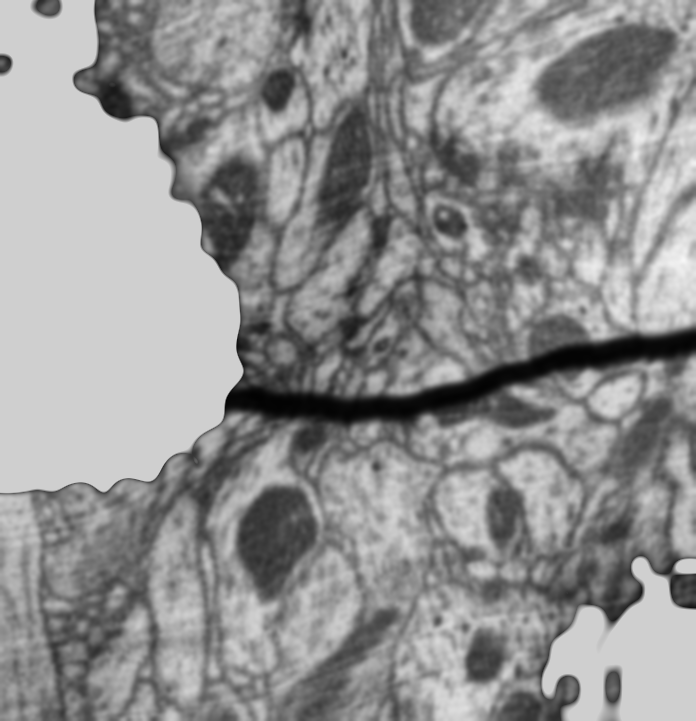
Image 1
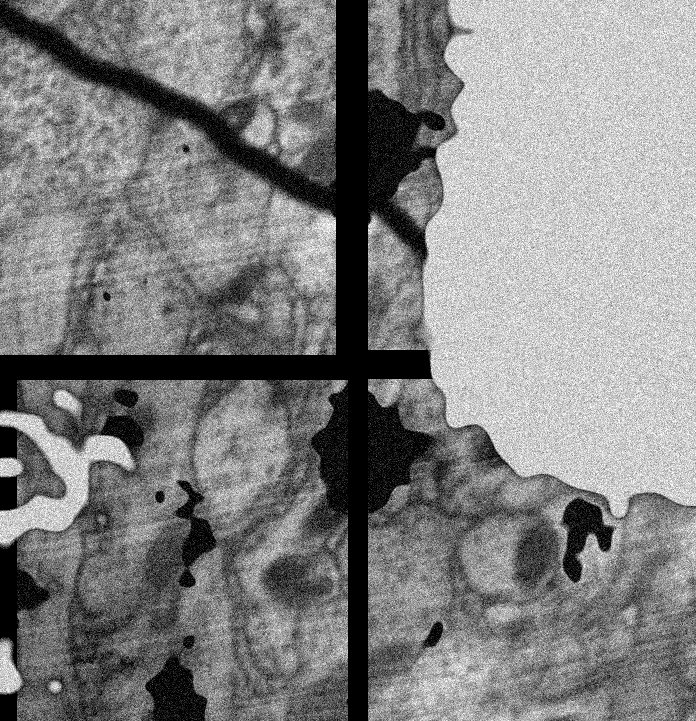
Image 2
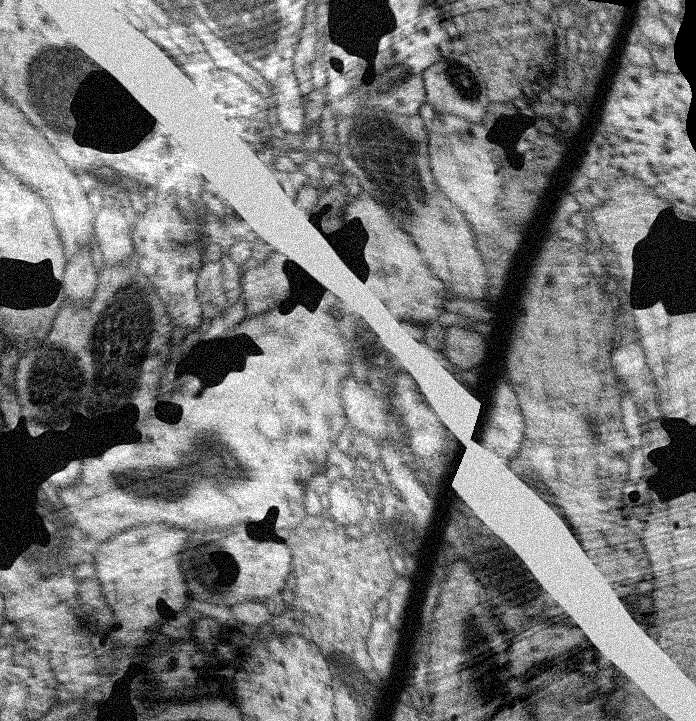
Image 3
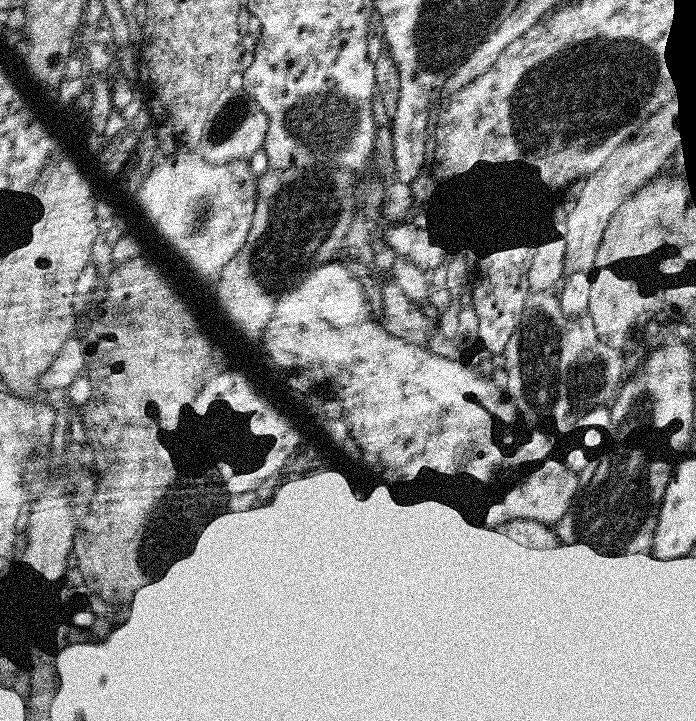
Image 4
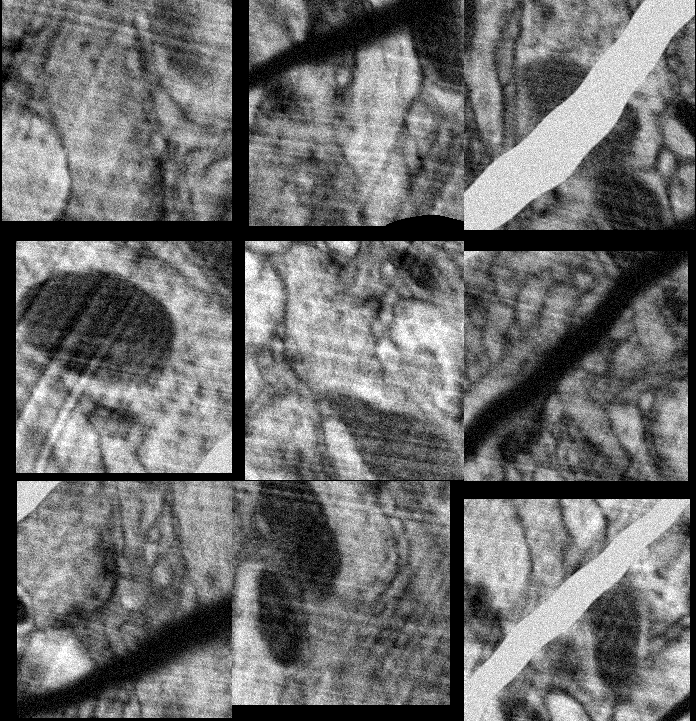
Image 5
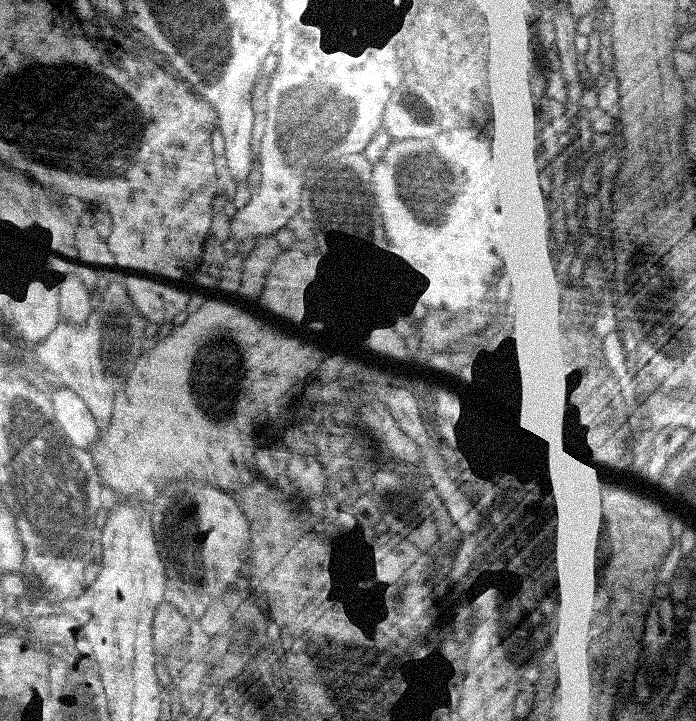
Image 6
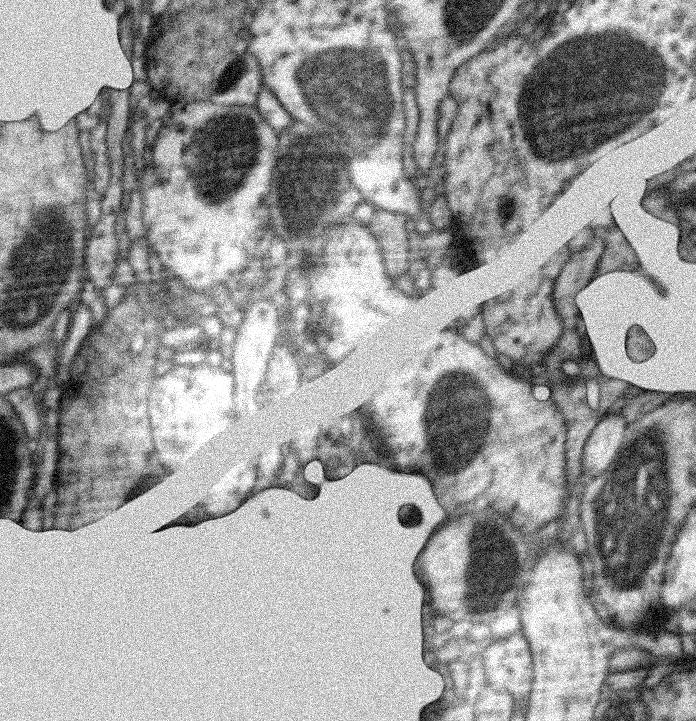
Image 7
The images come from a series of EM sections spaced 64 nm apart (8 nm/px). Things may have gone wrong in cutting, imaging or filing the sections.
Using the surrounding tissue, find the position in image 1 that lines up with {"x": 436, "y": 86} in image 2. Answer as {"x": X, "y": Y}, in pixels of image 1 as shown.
{"x": 401, "y": 80}

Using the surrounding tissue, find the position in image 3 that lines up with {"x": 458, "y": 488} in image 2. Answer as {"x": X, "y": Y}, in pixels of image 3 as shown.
{"x": 284, "y": 503}

